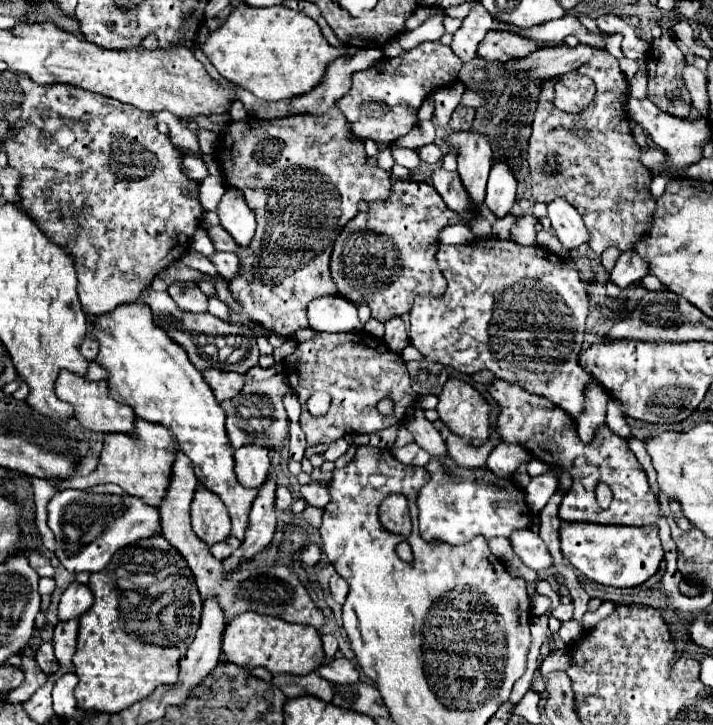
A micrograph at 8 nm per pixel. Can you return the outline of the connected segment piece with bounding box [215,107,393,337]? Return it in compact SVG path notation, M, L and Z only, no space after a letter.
M333 107L323 115L293 115L285 119L257 119L229 123L219 141L217 161L221 165L225 185L239 189L247 205L257 217L257 233L247 249L237 255L243 263L241 273L229 281L231 295L243 305L243 313L231 313L231 323L259 323L269 333L293 337L299 329L309 327L307 305L317 297L335 297L337 285L329 273L333 241L337 233L359 213L359 203L383 201L393 187L391 175L379 167L365 165L363 139L355 137L343 113Z

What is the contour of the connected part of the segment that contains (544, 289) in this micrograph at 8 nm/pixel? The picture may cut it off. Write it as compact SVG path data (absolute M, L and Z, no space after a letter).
M487 239L483 241L485 245L439 245L439 253L437 253L437 261L439 261L439 269L443 271L445 279L447 279L447 291L441 297L417 297L417 301L413 303L411 309L411 327L409 327L409 339L411 345L415 345L425 357L429 357L431 361L439 361L441 365L449 365L461 373L477 373L477 371L491 371L495 373L499 379L503 381L513 381L517 385L521 385L521 389L529 389L529 393L541 393L541 397L549 397L549 401L553 401L555 405L561 405L561 409L565 409L565 413L569 413L573 419L577 419L583 413L583 405L585 405L585 389L595 383L593 375L579 365L577 357L581 353L581 345L583 345L583 331L585 331L585 319L587 319L587 291L585 285L577 273L577 269L573 269L567 261L561 261L559 255L543 249L543 247L521 247L515 241L503 241L503 239Z

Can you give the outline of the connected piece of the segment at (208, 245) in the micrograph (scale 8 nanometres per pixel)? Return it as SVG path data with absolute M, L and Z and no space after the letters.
M199 227L199 229L195 231L195 235L193 235L193 239L191 239L191 249L203 253L205 257L213 257L215 247L213 247L213 243L211 243L205 227Z

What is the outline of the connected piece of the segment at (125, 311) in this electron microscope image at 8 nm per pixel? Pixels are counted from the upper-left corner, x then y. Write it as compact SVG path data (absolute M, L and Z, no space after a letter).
M121 303L113 311L97 315L91 325L91 335L99 343L97 365L107 371L109 395L119 403L131 405L137 417L171 429L179 441L179 449L193 461L199 481L227 505L233 521L231 535L243 541L249 509L257 491L245 489L235 479L233 447L225 433L225 411L215 401L201 371L197 371L185 355L185 349L155 323L145 303Z

